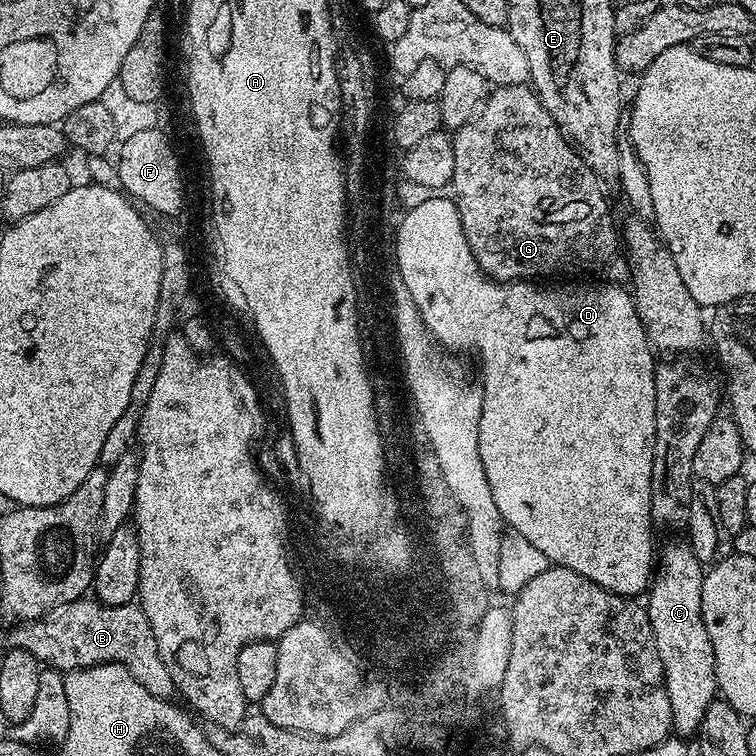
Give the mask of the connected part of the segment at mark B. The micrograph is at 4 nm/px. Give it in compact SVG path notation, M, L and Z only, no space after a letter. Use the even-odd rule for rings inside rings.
M81 598L70 603L62 603L51 608L44 616L36 620L21 621L8 634L9 647L26 649L34 654L41 664L56 669L64 674L82 668L92 668L102 664L123 664L131 676L146 687L155 697L171 699L175 695L175 684L169 676L161 655L158 654L157 639L150 628L149 619L137 603L126 606L106 607L92 598Z

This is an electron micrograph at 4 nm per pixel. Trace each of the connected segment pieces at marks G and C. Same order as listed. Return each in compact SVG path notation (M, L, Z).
M506 84L496 86L488 93L485 109L478 118L466 122L461 128L451 133L454 146L454 174L452 186L453 200L456 201L458 218L462 222L462 230L466 234L466 242L470 242L470 250L478 262L478 266L489 280L501 282L532 282L536 276L556 276L559 272L592 272L595 268L603 269L610 262L612 256L618 252L618 228L612 225L612 216L608 213L608 204L604 200L596 200L600 196L601 181L593 173L591 176L580 176L580 172L536 172L536 168L524 168L524 112L536 112L537 95L528 84Z
M668 544L661 552L659 549L654 579L646 593L650 626L654 630L658 658L662 658L663 686L670 698L672 726L684 738L697 735L703 715L718 696L714 646L710 646L706 622L702 622L702 582L705 571L705 565L700 563L689 544Z

